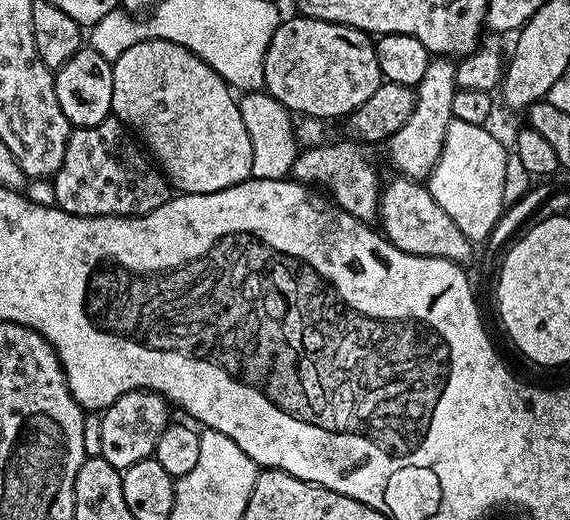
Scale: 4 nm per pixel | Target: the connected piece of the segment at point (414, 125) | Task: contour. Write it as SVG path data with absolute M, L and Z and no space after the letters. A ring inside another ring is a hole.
M433 58L425 70L425 78L417 86L413 114L409 114L409 122L397 130L385 141L387 156L391 159L394 171L410 180L426 181L430 176L437 158L441 158L441 150L445 146L445 130L449 130L449 122L453 119L453 98L455 87L456 61L451 58Z

